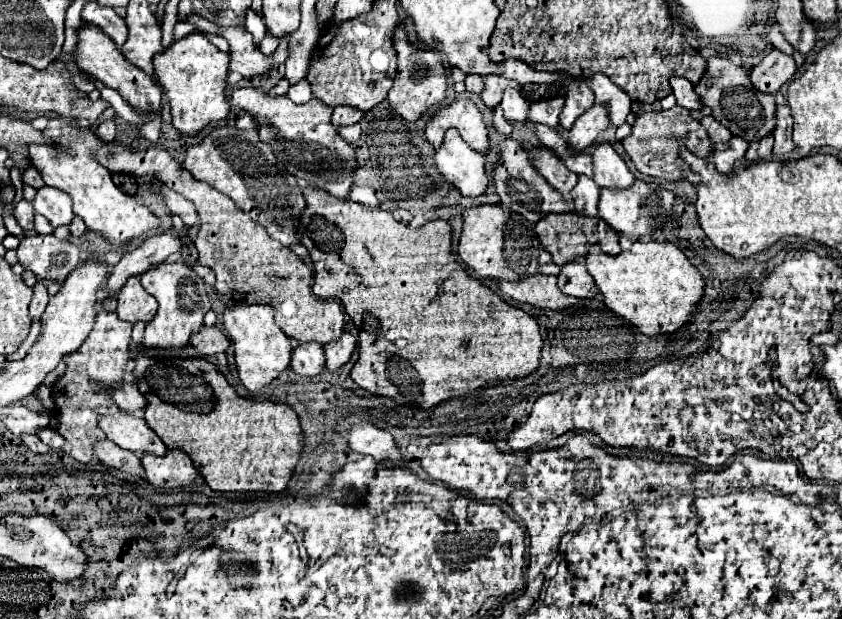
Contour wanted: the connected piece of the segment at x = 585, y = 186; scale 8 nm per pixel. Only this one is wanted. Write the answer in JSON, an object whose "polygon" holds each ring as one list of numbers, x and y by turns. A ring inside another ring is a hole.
{"polygon":[[580,175,576,187,570,191,570,197,574,199,574,209,582,215,588,217,596,217,598,213,598,195,600,195,600,187,590,179]]}

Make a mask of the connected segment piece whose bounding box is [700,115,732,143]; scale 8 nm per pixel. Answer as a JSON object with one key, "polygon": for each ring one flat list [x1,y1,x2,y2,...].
{"polygon":[[702,117,700,119,700,123,702,123,702,127,708,131,708,135,710,135,710,141,712,143,718,143,718,141,730,141,730,137,732,137,732,133,726,129,726,127,722,127,714,117]]}

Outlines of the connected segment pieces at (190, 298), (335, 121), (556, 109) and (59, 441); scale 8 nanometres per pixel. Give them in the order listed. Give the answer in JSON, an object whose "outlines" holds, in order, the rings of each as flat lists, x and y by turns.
{"outlines":[[[174,261,174,263,160,263,150,267,150,271,140,275,142,287,156,297,158,311,150,323,146,323,144,329,144,345,146,347,184,347,194,331,202,325,204,313,210,309,210,299,206,295,206,285,200,279,200,275,190,267,186,261]],[[342,105,342,107,334,107,334,111,332,111,332,125,334,127,340,127,340,125,354,125,354,123,358,123,360,119,362,119,362,111,358,111,356,107,346,107,346,105]],[[560,95,546,99,546,101,536,101,530,105,528,119,554,129,554,127,558,127,558,115,560,115,562,107,564,107,564,97,560,97]],[[42,427,42,431,36,431,36,435,38,435,38,439,40,441,44,441,48,447,52,447,54,451,62,451,62,447,64,447,64,437,56,431,56,429,52,429,52,427]]]}

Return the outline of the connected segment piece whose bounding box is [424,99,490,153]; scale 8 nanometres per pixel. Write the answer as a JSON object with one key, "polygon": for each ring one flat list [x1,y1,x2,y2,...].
{"polygon":[[456,99,446,107,438,107,436,113,428,119,424,127,424,135,432,145,438,147,448,127,456,127,462,139,478,153,486,153,490,149,488,131,482,121,482,115,470,99]]}

